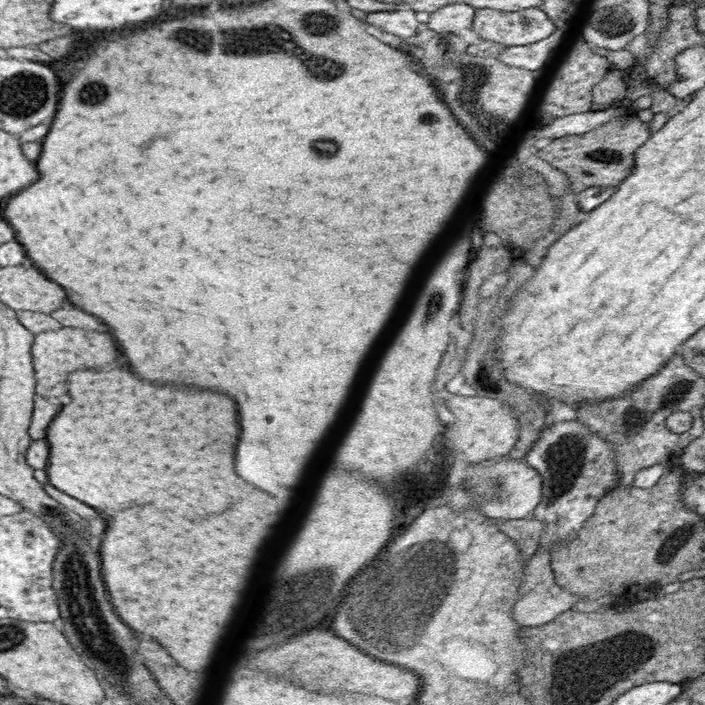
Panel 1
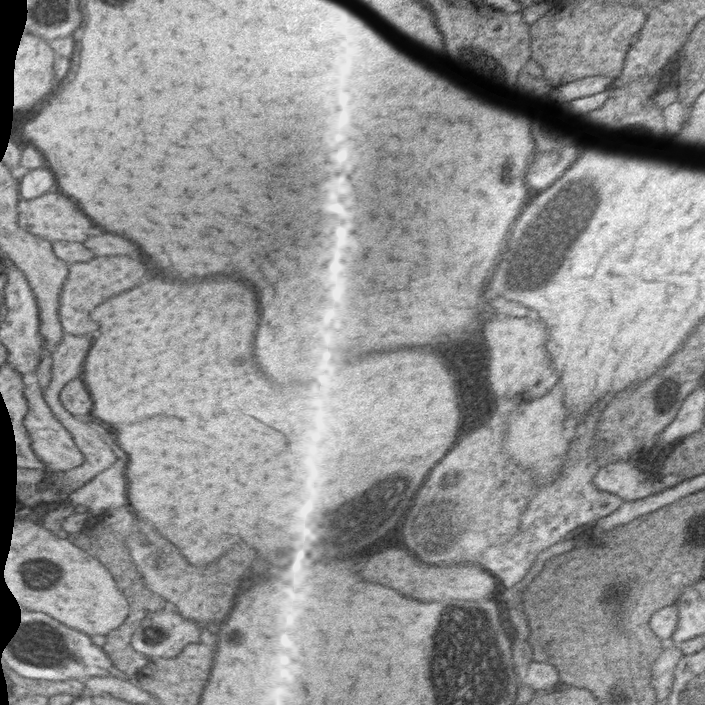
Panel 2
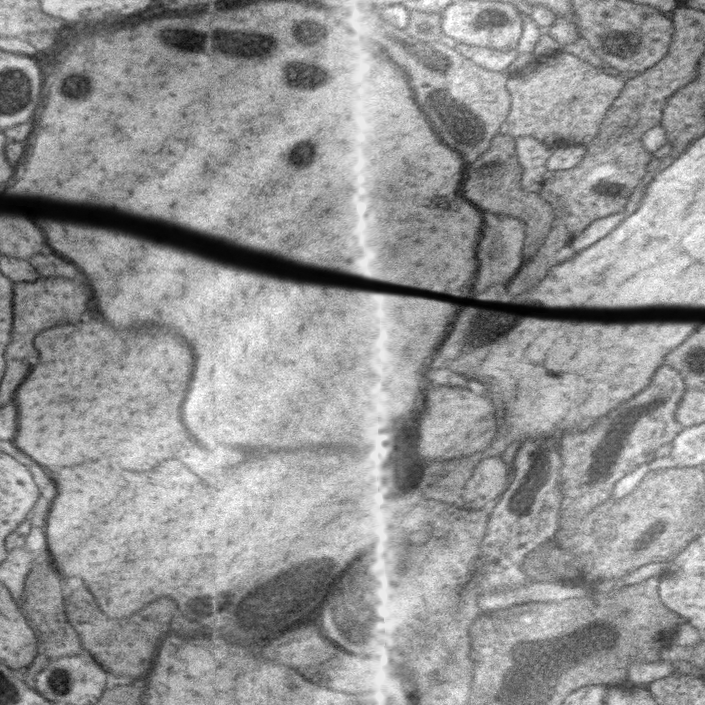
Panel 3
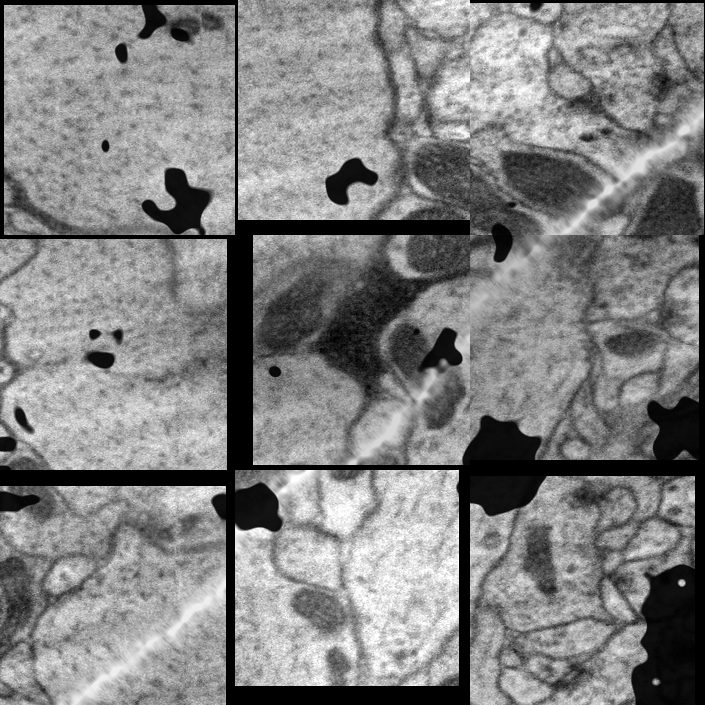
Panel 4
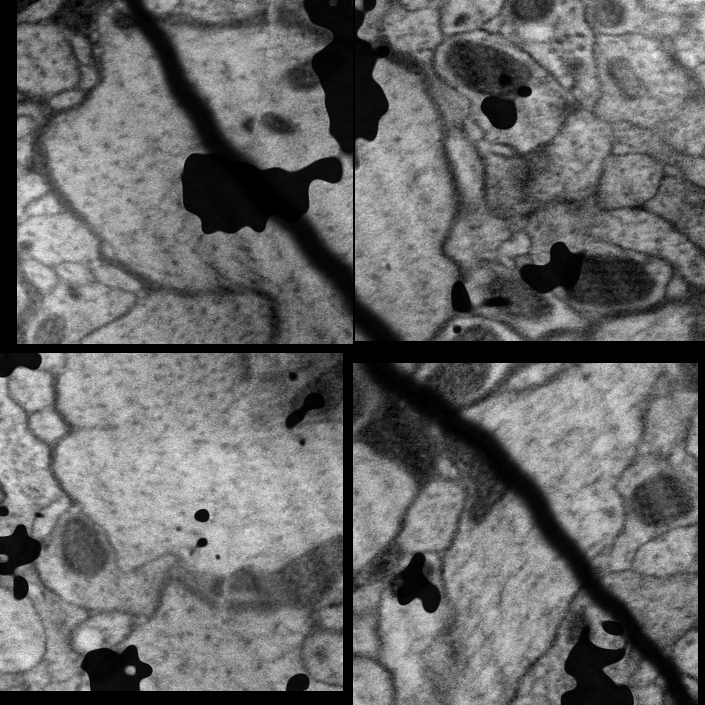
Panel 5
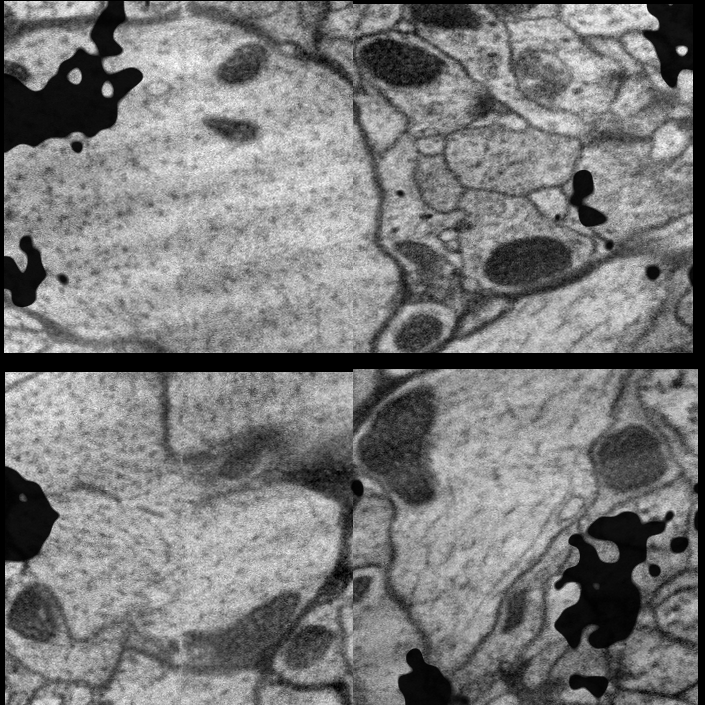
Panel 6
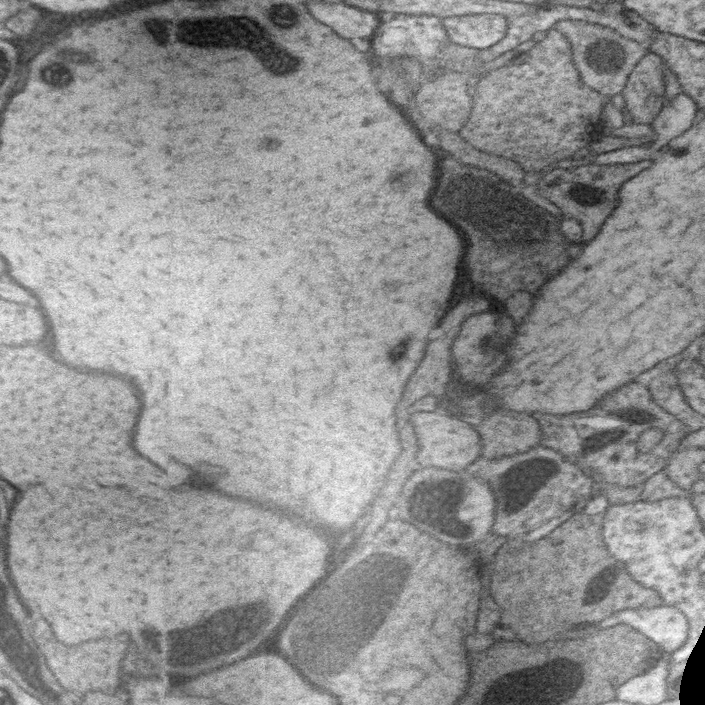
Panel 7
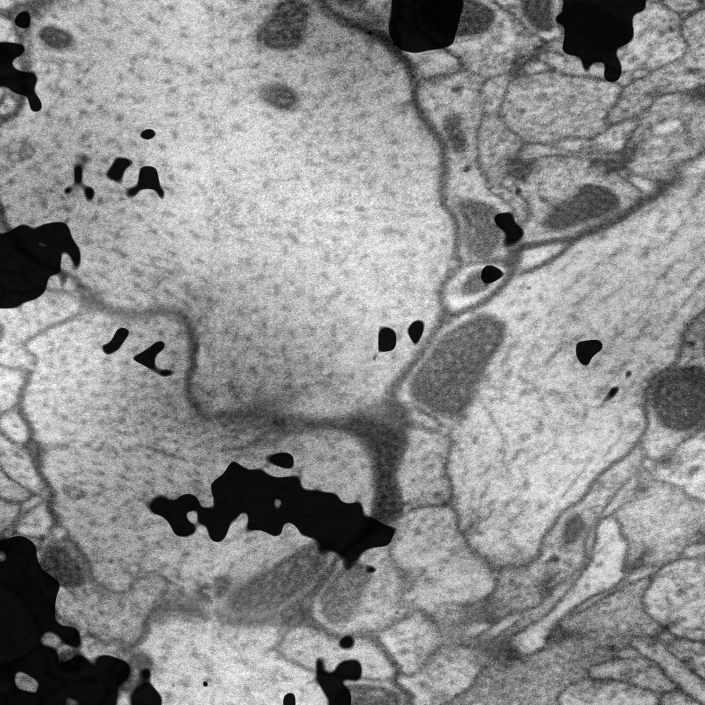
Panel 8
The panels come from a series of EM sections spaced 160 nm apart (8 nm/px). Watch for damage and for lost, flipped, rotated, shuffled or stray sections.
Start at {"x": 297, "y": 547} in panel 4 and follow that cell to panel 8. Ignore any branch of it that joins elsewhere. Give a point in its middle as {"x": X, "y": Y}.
{"x": 365, "y": 659}

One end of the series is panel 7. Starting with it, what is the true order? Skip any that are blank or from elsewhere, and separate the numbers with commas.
7, 1, 3, 2, 8, 6, 5, 4

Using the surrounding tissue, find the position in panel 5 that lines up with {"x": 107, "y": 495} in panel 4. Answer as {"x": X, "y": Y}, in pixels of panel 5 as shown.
{"x": 159, "y": 538}

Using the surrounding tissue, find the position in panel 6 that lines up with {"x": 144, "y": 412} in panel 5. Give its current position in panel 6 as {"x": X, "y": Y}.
{"x": 86, "y": 470}

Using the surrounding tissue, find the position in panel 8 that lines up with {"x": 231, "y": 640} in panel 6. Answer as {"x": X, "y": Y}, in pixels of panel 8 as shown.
{"x": 263, "y": 579}

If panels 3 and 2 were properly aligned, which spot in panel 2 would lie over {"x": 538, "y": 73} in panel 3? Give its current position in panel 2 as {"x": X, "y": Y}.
{"x": 565, "y": 8}

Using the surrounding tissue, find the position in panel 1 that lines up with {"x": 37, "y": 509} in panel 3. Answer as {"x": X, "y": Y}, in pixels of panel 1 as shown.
{"x": 86, "y": 546}

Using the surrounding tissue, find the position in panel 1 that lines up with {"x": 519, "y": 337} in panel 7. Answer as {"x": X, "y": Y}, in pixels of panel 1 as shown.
{"x": 554, "y": 301}

